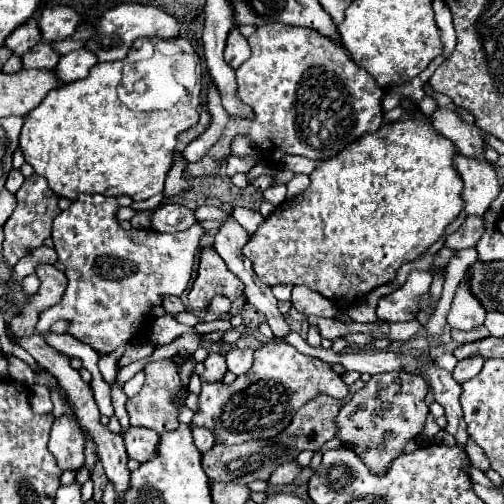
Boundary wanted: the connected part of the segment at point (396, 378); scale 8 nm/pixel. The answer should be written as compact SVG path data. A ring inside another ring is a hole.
M383 372L371 376L371 380L359 392L355 392L335 416L335 438L359 454L363 464L373 474L387 472L389 464L403 452L405 444L423 432L425 420L429 416L429 408L425 404L427 390L427 382L417 374Z

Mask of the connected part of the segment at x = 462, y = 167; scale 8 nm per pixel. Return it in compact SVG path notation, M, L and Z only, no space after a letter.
M459 152L455 154L453 164L463 180L461 196L465 200L465 212L483 216L499 194L499 182L493 166L483 158L471 158Z

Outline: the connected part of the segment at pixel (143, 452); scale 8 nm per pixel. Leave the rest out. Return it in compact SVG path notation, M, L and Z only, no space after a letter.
M129 428L127 434L123 434L125 448L129 458L135 458L137 462L147 462L155 458L155 450L159 444L159 434L149 428Z

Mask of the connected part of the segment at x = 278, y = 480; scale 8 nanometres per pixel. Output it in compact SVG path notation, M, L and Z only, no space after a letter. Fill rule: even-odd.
M287 462L287 464L283 464L281 468L277 468L277 470L271 474L269 482L271 482L271 484L275 484L275 486L291 484L291 482L295 480L295 476L297 476L297 474L299 474L299 466L297 466L295 462Z

